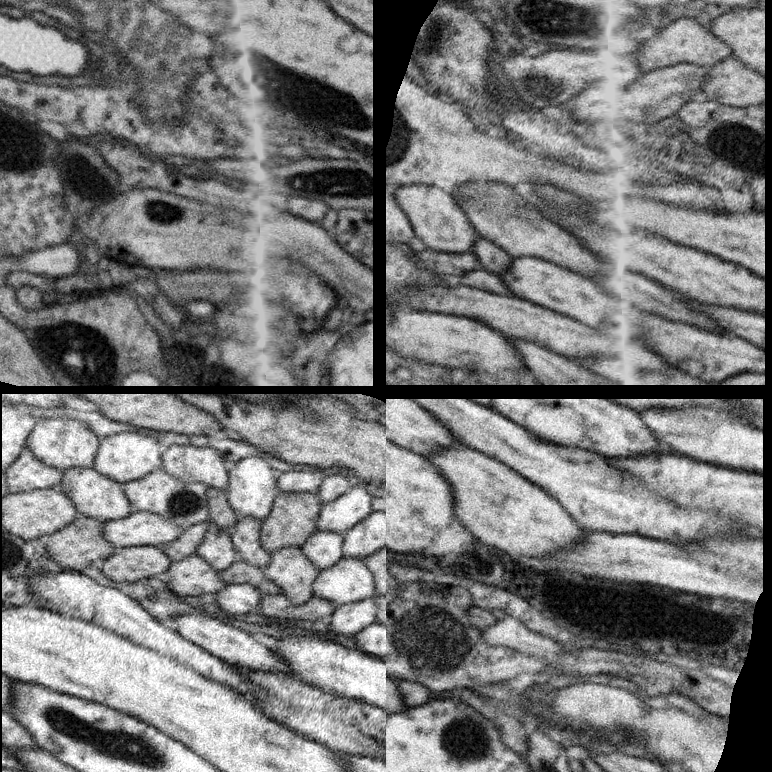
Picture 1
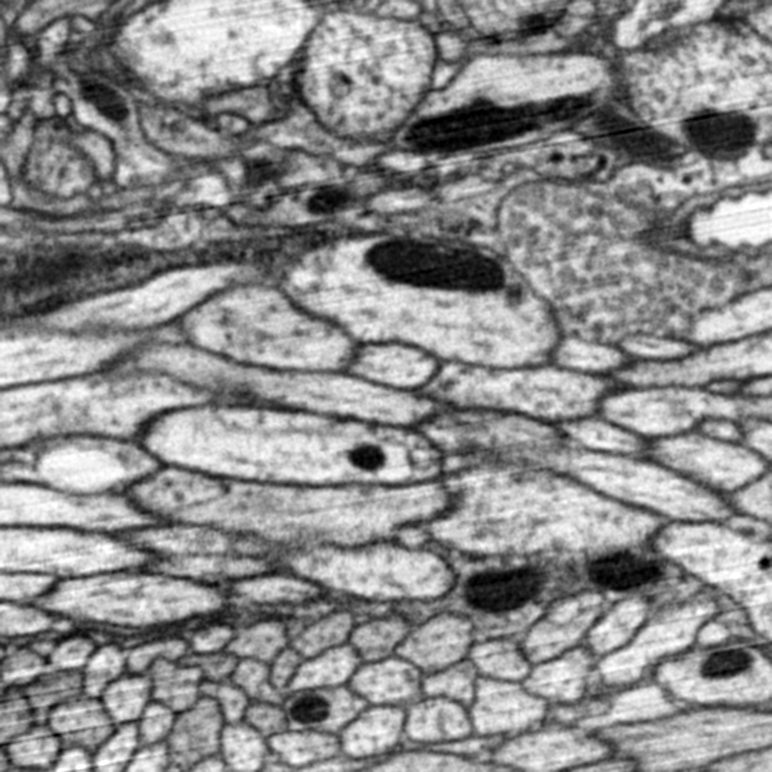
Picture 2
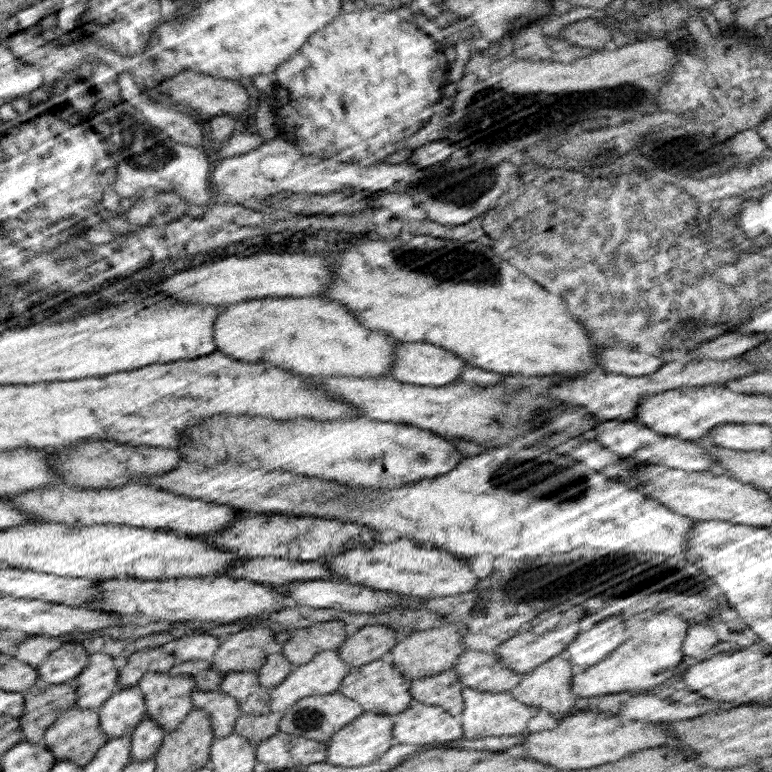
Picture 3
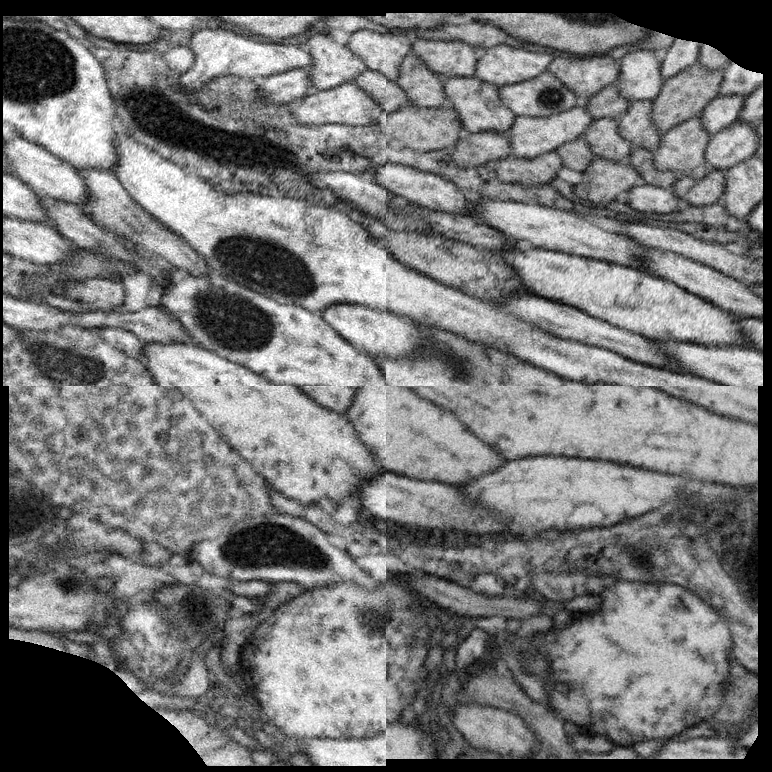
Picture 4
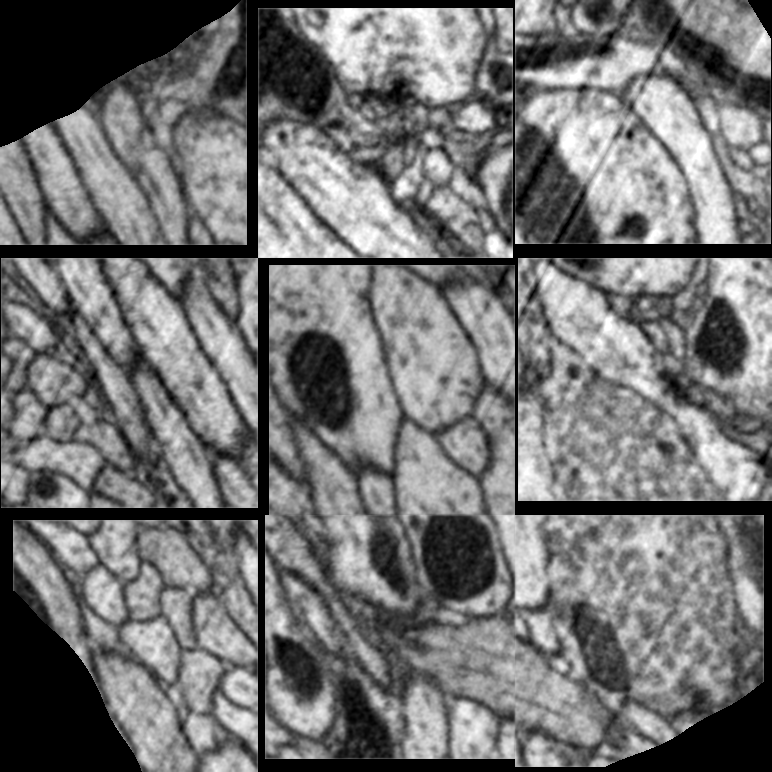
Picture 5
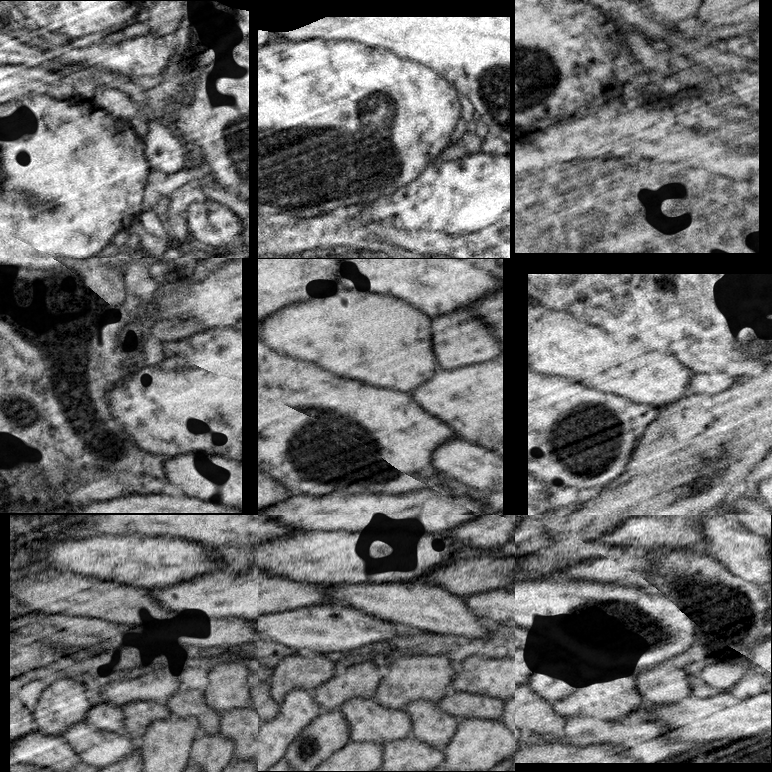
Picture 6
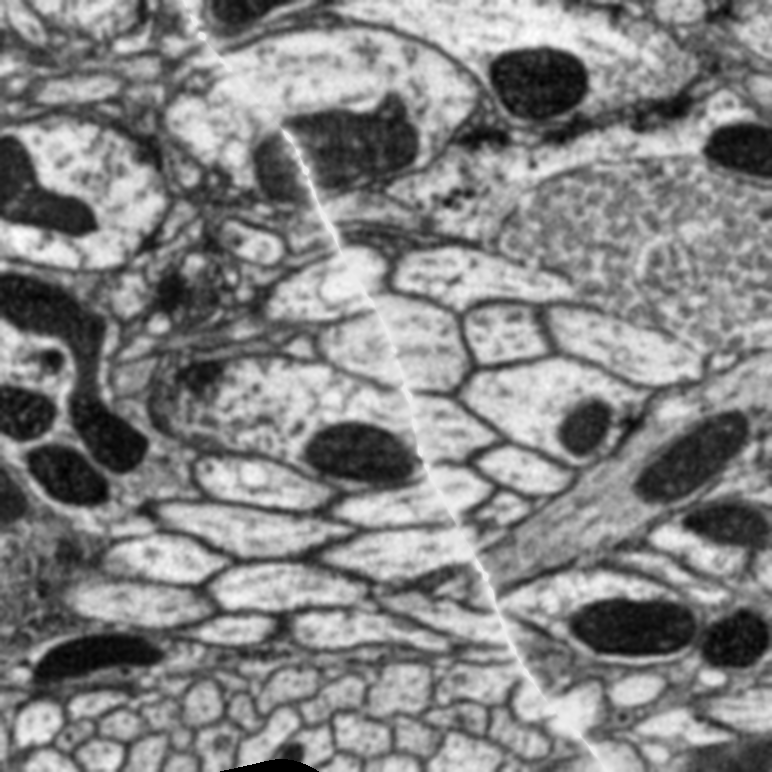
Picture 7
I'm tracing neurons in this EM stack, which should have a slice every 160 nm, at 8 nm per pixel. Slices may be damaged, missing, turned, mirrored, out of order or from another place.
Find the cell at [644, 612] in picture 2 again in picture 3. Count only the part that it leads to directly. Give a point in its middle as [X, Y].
[607, 635]

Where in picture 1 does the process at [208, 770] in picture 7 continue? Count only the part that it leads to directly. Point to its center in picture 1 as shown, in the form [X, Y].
[216, 547]

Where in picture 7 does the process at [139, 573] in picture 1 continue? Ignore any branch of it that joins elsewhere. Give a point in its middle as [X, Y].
[292, 684]

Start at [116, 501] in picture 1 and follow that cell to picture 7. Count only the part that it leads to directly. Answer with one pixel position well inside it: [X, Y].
[365, 738]

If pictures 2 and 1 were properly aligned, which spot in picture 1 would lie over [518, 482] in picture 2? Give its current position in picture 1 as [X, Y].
[675, 239]

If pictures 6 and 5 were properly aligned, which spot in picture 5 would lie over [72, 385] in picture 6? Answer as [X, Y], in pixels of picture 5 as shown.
[219, 106]

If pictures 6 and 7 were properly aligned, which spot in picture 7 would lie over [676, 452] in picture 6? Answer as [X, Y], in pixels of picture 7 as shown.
[671, 435]

